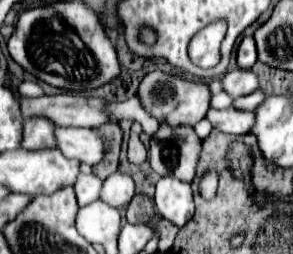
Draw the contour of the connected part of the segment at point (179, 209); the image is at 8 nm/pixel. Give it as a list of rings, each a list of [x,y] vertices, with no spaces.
[[[162,177],[156,183],[154,195],[160,215],[176,227],[184,227],[194,215],[194,199],[190,183],[182,183],[174,177]]]

